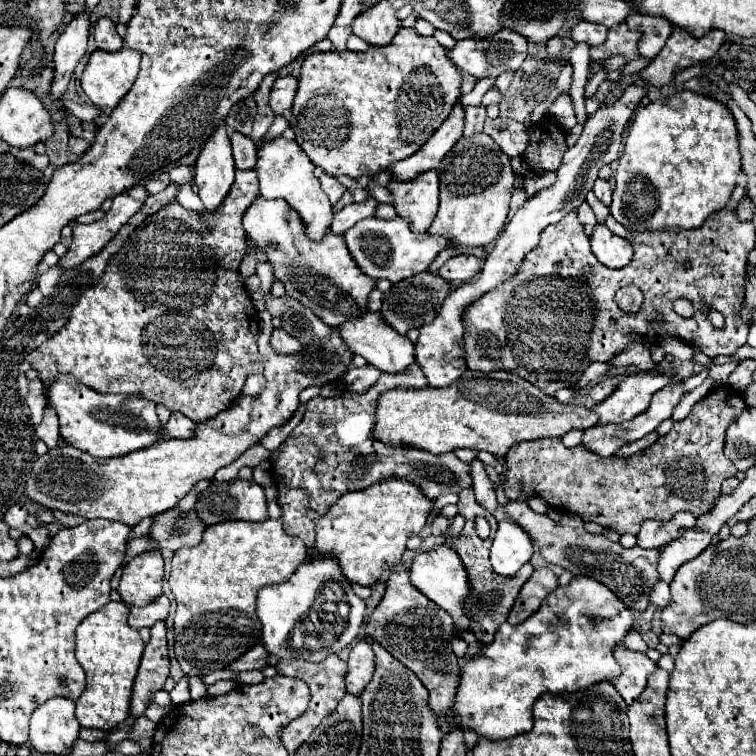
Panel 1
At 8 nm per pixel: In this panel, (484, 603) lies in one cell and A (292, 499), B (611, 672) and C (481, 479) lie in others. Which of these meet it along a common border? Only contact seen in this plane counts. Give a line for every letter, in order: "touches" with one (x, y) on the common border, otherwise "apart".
A: touches (464, 489)
B: touches (494, 633)
C: touches (479, 502)

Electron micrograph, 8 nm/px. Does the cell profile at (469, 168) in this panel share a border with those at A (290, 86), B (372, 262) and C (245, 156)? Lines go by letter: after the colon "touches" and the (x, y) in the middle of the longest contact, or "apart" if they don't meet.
A: apart
B: touches (440, 236)
C: apart

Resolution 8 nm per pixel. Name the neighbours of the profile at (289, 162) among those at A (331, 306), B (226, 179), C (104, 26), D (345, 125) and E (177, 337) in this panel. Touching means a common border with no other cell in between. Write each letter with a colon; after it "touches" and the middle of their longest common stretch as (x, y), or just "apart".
A: touches (299, 217)
B: apart
C: apart
D: touches (305, 154)
E: touches (258, 181)

